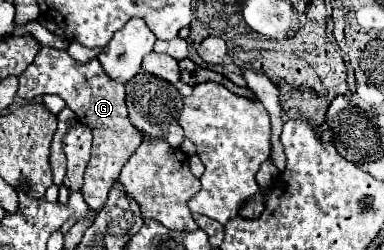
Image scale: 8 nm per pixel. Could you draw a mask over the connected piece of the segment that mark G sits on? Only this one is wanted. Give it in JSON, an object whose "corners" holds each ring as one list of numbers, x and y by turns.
{"corners":[[42,47,34,63,20,75,18,95,30,101,46,93,60,95,66,101,66,105,76,113,78,121,90,127,94,135,92,157,84,173,82,195,92,209,102,209,102,205,106,203,108,189,118,179,122,165,142,143,142,133,136,131,128,119,128,109,124,105,124,85,110,79,98,59,92,59,88,63,78,63,68,55,68,51]]}

